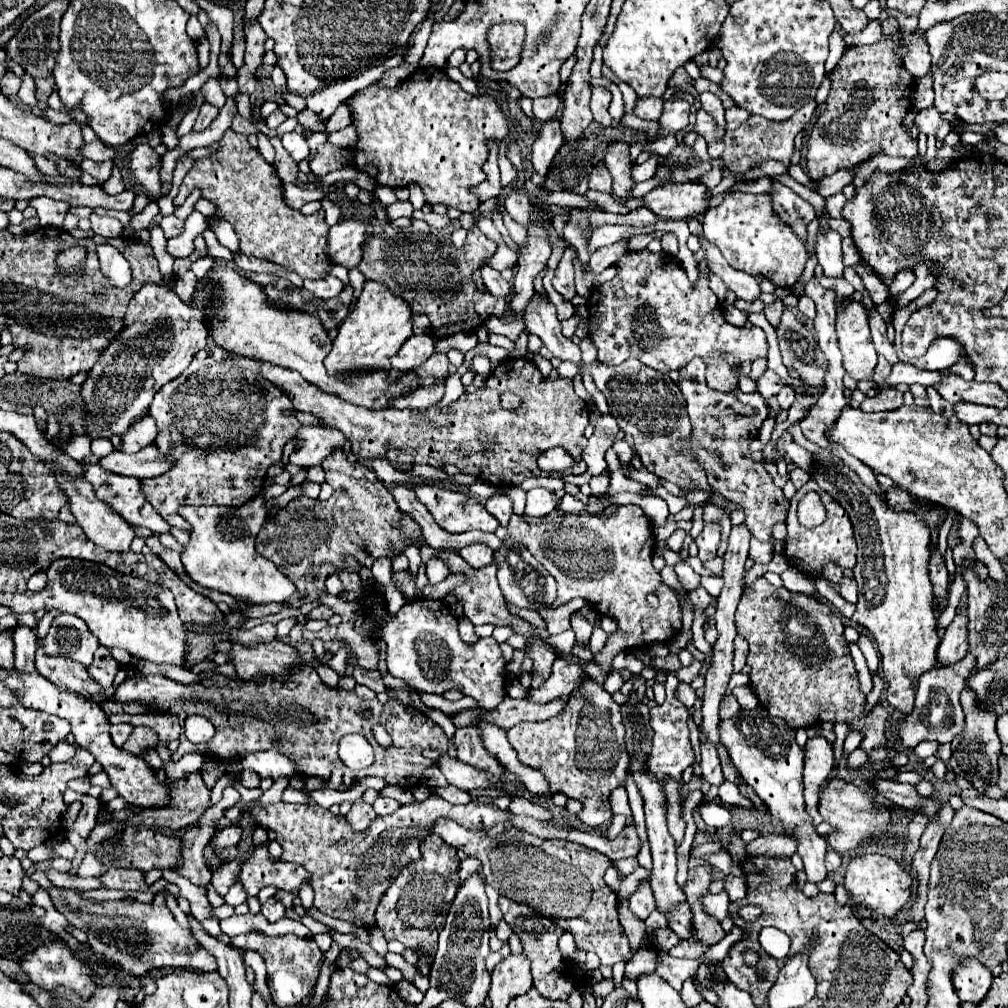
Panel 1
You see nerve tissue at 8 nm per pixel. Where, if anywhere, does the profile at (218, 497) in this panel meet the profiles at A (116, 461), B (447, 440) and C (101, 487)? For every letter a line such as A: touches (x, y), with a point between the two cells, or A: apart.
A: touches (164, 454)
B: touches (275, 386)
C: touches (151, 505)

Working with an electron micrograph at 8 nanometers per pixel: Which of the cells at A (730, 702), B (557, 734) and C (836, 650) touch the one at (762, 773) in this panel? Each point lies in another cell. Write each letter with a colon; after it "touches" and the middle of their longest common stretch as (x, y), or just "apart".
A: touches (732, 716)
B: apart
C: touches (777, 716)

